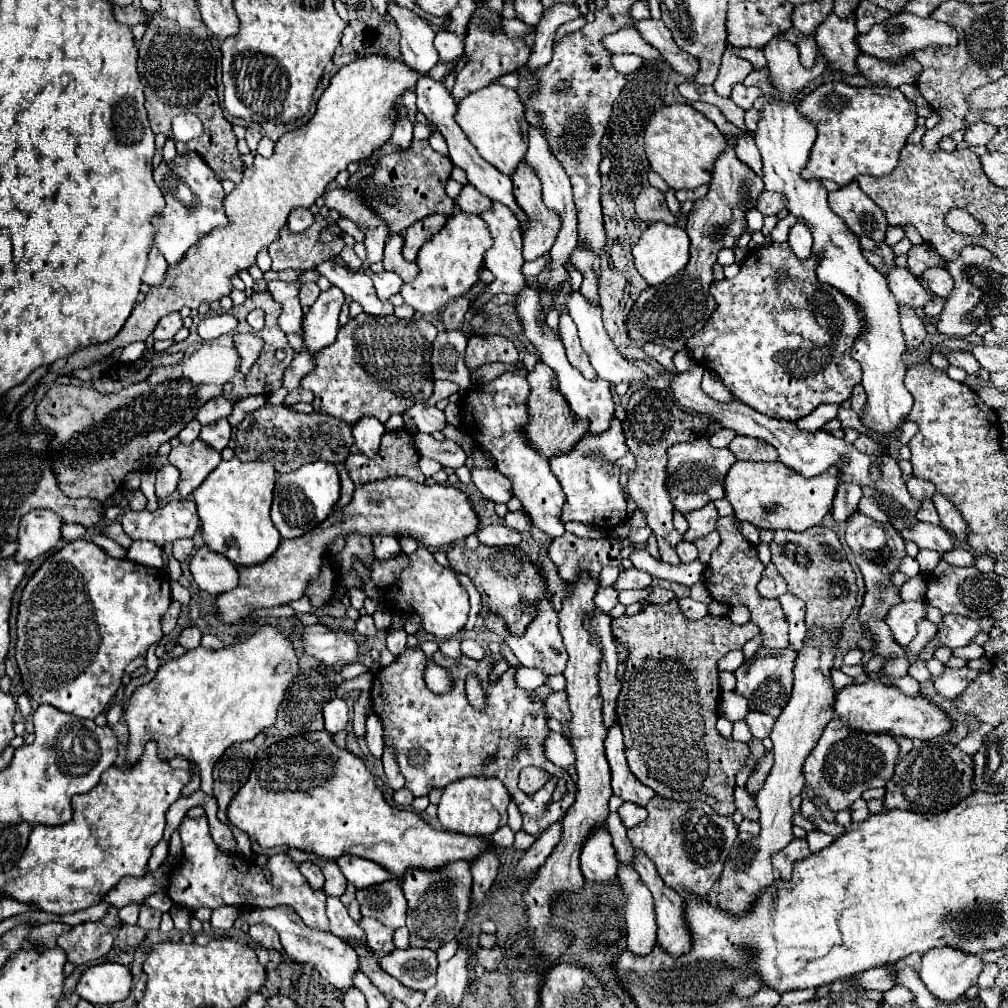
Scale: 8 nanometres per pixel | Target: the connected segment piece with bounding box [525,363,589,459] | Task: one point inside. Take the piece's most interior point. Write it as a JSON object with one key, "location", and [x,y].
{"location":[551,429]}

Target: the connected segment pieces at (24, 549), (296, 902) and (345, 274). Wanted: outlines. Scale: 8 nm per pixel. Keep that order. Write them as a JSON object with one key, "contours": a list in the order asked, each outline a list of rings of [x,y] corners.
{"contours":[[[[47,509],[29,511],[29,515],[21,517],[19,523],[19,537],[17,537],[17,551],[13,559],[31,561],[47,551],[51,551],[61,541],[61,525],[57,513]]],[[[185,817],[179,825],[179,833],[181,833],[181,841],[183,841],[183,857],[179,861],[179,865],[173,869],[171,873],[171,883],[169,883],[169,897],[177,903],[177,905],[183,905],[187,909],[199,909],[199,907],[209,907],[209,909],[217,909],[217,907],[223,907],[223,905],[231,905],[231,907],[275,907],[275,905],[291,905],[297,915],[303,919],[303,923],[311,929],[317,929],[317,931],[329,931],[329,919],[325,915],[325,901],[327,901],[327,895],[321,891],[321,889],[313,889],[309,887],[309,881],[301,875],[297,863],[293,863],[289,859],[287,853],[279,853],[279,855],[273,855],[269,857],[267,861],[267,869],[271,873],[271,877],[267,879],[265,877],[265,871],[253,863],[249,863],[247,859],[239,859],[239,855],[233,855],[233,853],[223,853],[211,833],[209,833],[209,825],[207,825],[207,817],[199,817],[199,819],[191,819],[191,817]]],[[[333,261],[319,263],[315,271],[319,271],[333,285],[337,285],[345,293],[345,297],[351,297],[353,301],[361,303],[365,313],[369,315],[391,315],[393,313],[393,305],[389,301],[377,299],[371,277],[367,277],[365,273],[353,273]]]]}

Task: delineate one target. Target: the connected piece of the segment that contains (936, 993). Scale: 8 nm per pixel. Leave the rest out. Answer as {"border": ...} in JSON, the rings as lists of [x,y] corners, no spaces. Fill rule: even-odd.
{"border":[[[941,947],[923,955],[919,977],[935,999],[951,1003],[961,999],[965,991],[977,983],[981,969],[981,955],[969,955],[951,947]]]}

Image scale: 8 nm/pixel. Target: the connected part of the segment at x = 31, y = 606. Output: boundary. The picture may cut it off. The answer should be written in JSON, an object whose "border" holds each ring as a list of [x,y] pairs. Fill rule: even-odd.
{"border":[[[85,539],[65,543],[43,561],[21,593],[15,661],[29,697],[35,703],[53,705],[69,715],[95,719],[105,711],[121,685],[125,665],[161,641],[161,615],[169,603],[169,577],[163,569],[147,569],[131,559],[115,559]]]}

